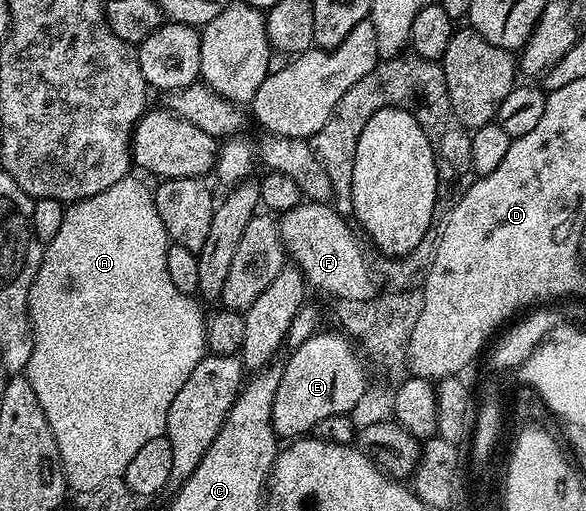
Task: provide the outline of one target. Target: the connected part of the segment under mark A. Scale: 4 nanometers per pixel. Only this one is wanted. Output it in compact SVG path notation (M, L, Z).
M128 175L117 179L113 187L105 187L105 191L87 197L83 201L68 204L64 208L61 228L57 230L57 235L53 235L51 241L46 242L40 269L33 279L27 307L28 313L31 314L31 357L27 360L25 375L33 391L37 391L37 403L41 403L41 411L45 411L45 419L49 419L53 439L57 439L63 477L67 480L68 486L74 492L76 489L81 495L87 495L104 483L105 479L122 477L133 455L137 455L137 451L141 451L145 443L166 434L169 407L173 404L177 391L181 391L185 379L189 379L189 371L193 371L193 367L197 367L197 363L208 352L205 313L203 317L202 311L199 310L200 302L190 293L177 291L177 287L173 287L173 279L169 279L168 244L165 223L161 223L161 215L157 215L152 186L138 181L135 175Z

